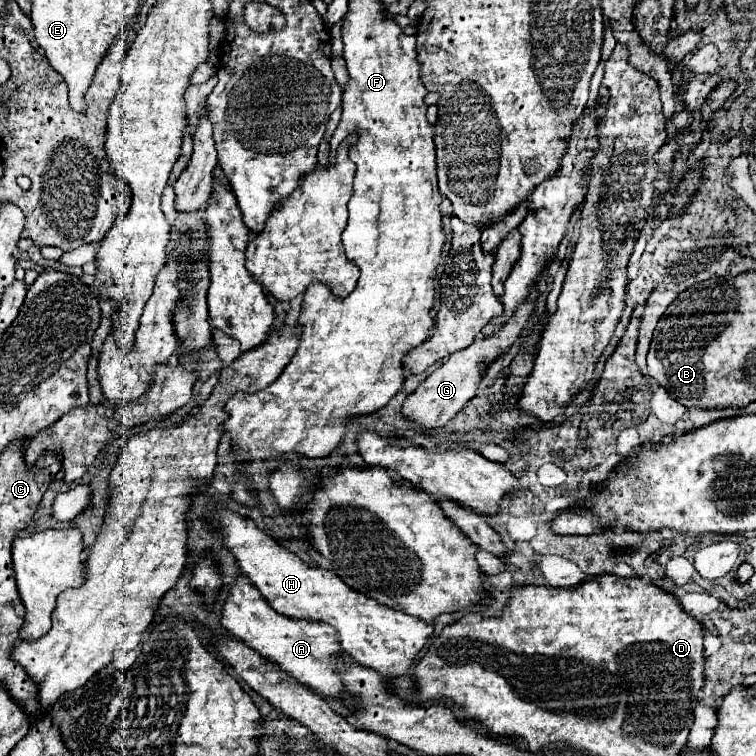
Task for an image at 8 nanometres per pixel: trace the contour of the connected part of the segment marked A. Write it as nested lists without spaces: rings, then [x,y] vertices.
[[[237,573],[233,583],[227,587],[227,601],[221,611],[221,625],[233,635],[243,639],[251,649],[261,653],[265,659],[275,661],[281,669],[297,679],[301,685],[325,695],[325,697],[343,697],[343,685],[335,671],[335,657],[341,653],[339,637],[335,629],[321,621],[309,619],[291,619],[279,615],[267,599],[255,589],[245,573]]]

